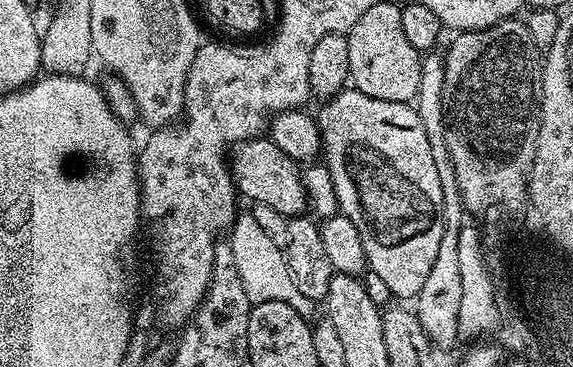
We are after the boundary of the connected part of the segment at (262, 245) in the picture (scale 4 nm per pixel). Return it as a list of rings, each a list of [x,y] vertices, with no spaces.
[[[238,212],[231,228],[228,230],[227,242],[231,251],[234,252],[236,270],[239,271],[239,276],[243,281],[247,299],[253,305],[278,301],[295,307],[295,311],[300,313],[312,314],[311,311],[315,309],[315,302],[307,299],[307,295],[301,294],[299,287],[295,287],[295,279],[291,279],[291,271],[287,267],[284,249],[275,247],[275,242],[267,236],[267,231],[263,231],[263,227],[259,227],[253,212]]]

